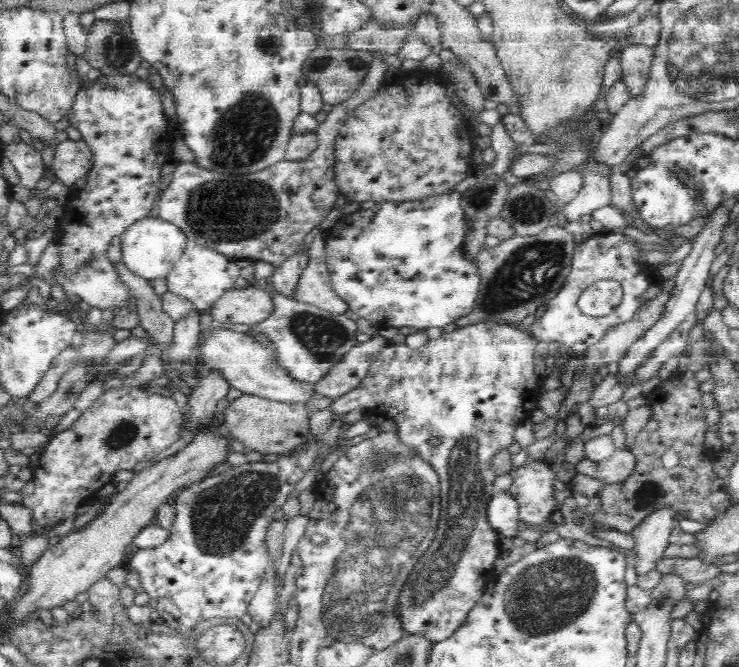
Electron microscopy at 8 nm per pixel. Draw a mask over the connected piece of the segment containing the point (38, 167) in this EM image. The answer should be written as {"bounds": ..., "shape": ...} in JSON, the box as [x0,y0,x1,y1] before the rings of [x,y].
{"bounds":[3,140,44,189],"shape":[[[21,140],[4,143],[3,156],[8,158],[20,176],[20,183],[30,189],[44,174],[42,152],[30,142]]]}

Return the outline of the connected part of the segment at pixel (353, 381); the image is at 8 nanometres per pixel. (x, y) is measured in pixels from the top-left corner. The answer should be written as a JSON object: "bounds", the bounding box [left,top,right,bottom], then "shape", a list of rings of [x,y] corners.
{"bounds":[315,335,391,399],"shape":[[[375,335],[366,342],[361,340],[356,347],[344,355],[340,362],[332,366],[318,382],[315,382],[315,395],[335,399],[348,392],[348,389],[357,385],[365,375],[372,357],[381,348],[391,343],[381,335]]]}

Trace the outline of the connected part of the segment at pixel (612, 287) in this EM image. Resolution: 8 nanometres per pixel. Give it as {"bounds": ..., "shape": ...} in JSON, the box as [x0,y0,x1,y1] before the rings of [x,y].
{"bounds":[578,279,621,317],"shape":[[[604,279],[587,288],[579,296],[578,306],[584,316],[597,317],[612,312],[612,309],[620,302],[621,286],[615,280]]]}

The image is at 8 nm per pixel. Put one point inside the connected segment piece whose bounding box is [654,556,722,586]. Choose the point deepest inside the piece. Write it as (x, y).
(695, 571)

